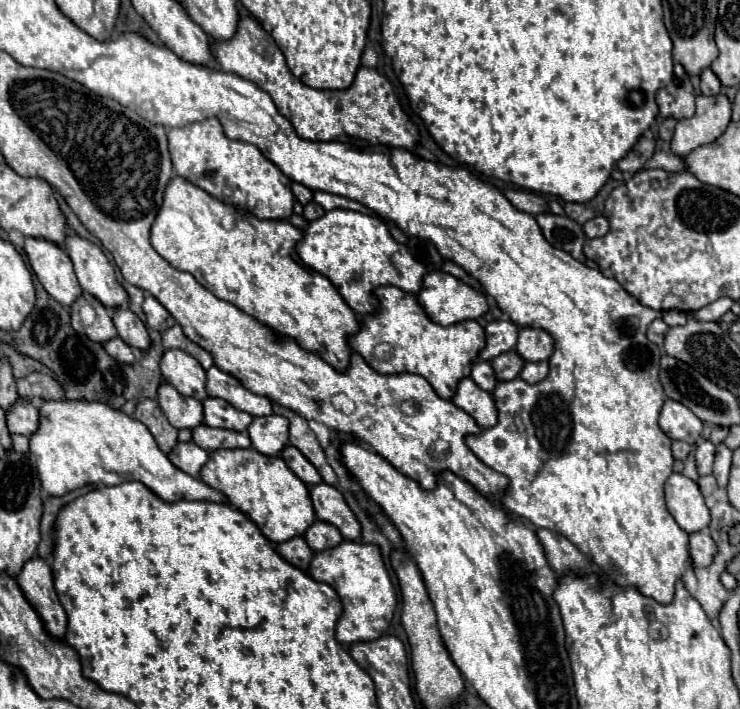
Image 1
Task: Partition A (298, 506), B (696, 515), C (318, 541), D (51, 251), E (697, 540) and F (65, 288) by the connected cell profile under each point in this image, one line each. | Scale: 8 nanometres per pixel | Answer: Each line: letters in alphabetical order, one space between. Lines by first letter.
A
B
C
D F
E

